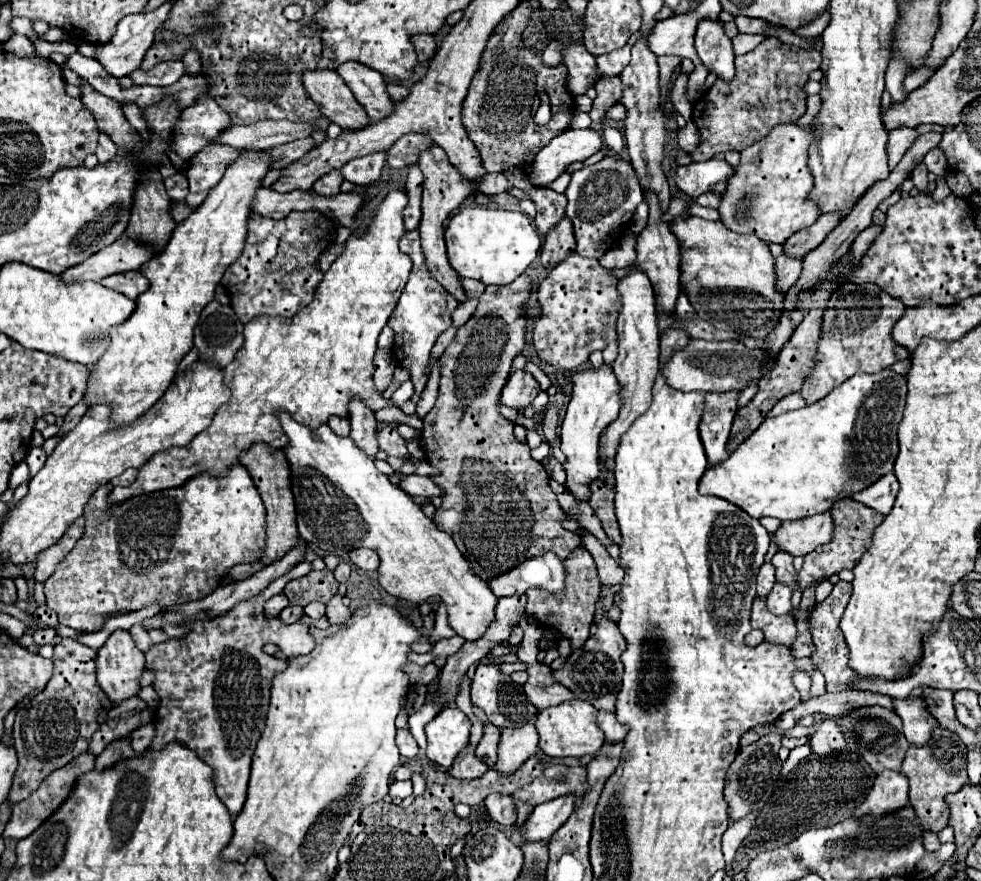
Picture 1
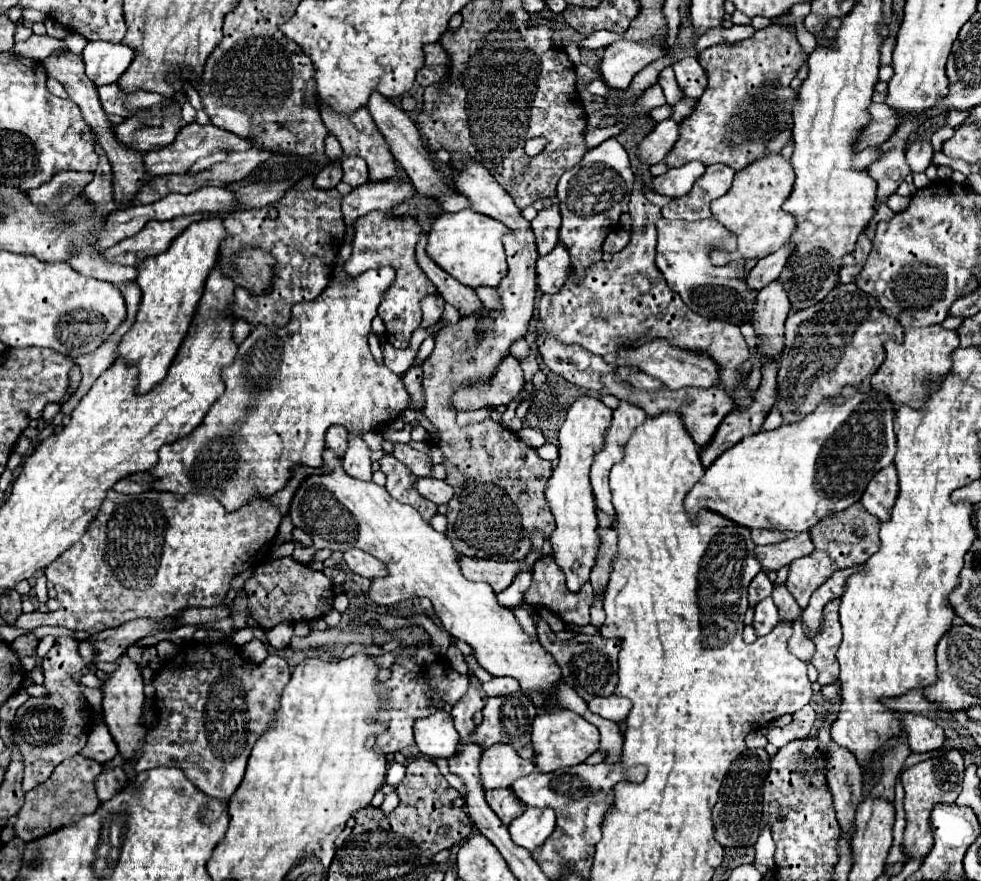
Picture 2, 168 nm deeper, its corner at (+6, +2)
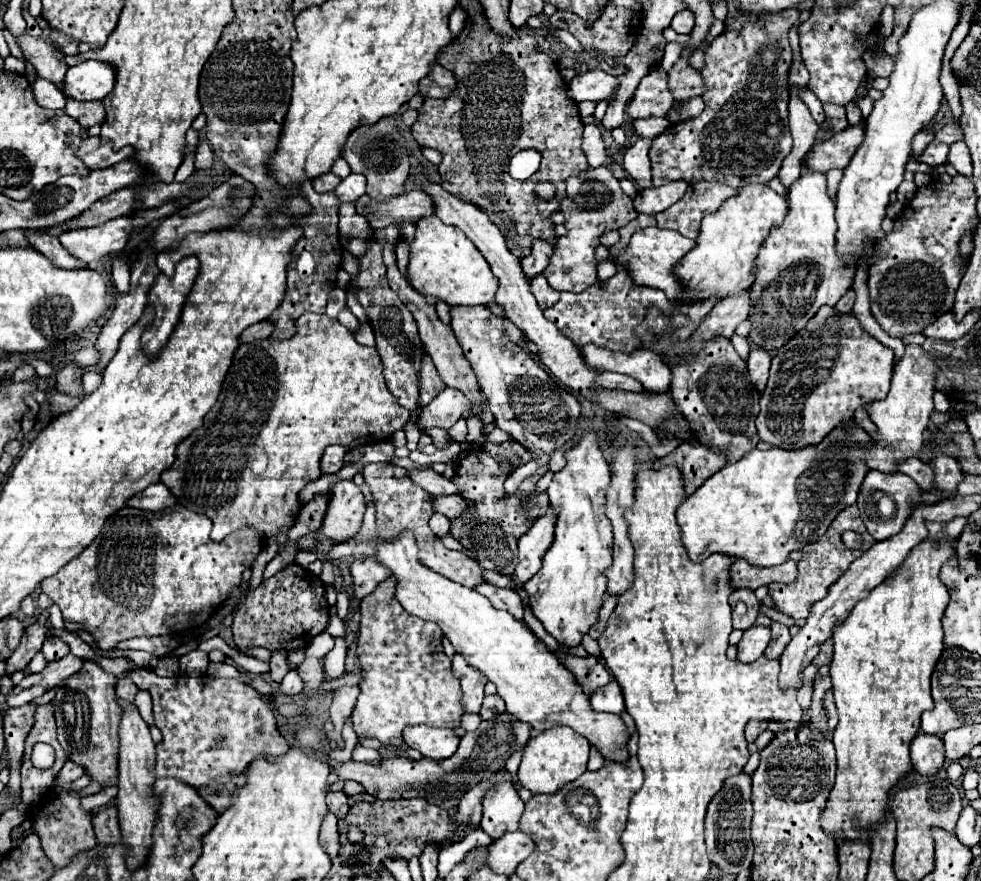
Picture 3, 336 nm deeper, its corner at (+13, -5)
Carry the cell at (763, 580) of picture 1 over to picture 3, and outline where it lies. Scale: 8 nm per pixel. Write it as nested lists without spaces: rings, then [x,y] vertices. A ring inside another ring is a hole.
[[[736,589],[732,593],[732,621],[734,629],[748,629],[754,625],[760,611],[760,601],[752,589]]]

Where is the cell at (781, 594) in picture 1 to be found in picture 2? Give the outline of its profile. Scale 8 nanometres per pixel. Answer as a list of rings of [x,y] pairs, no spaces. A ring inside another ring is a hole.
[[[765,598],[763,602],[759,602],[755,606],[755,618],[753,618],[753,628],[755,628],[755,634],[757,636],[765,636],[769,634],[775,626],[779,624],[779,612],[773,604],[771,598]]]

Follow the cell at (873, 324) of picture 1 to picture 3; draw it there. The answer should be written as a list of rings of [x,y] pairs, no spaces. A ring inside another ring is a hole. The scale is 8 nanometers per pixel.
[[[822,305],[820,311],[800,329],[790,341],[786,341],[774,355],[770,367],[768,385],[760,397],[760,413],[756,417],[756,429],[762,441],[782,447],[800,449],[804,445],[820,443],[840,421],[854,415],[854,411],[868,401],[884,397],[890,389],[894,371],[894,351],[864,331],[854,313],[840,313],[836,307]]]

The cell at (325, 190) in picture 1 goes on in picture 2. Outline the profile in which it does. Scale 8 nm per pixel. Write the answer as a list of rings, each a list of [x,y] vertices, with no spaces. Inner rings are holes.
[[[329,162],[329,164],[317,174],[315,186],[317,186],[317,188],[323,188],[323,190],[335,188],[335,186],[341,182],[341,174],[343,174],[343,170],[341,170],[339,162]]]

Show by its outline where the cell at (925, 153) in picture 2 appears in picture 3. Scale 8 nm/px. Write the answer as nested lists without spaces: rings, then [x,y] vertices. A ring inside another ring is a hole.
[[[920,131],[914,139],[912,139],[912,153],[914,155],[920,155],[922,149],[934,139],[934,133],[928,133],[928,131]]]

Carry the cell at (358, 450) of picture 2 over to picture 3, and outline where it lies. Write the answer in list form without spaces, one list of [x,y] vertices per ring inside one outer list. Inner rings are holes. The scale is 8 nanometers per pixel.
[[[342,479],[332,489],[332,501],[324,517],[322,533],[324,537],[340,537],[346,541],[362,525],[364,515],[364,495],[352,479]]]

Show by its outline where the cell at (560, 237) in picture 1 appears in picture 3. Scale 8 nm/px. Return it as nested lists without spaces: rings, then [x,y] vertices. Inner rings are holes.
[[[542,273],[536,275],[536,277],[532,277],[530,285],[532,285],[532,293],[534,293],[534,297],[536,297],[536,301],[538,301],[538,305],[540,305],[542,311],[548,309],[548,307],[552,307],[552,303],[556,303],[560,299],[560,291],[552,289]]]

